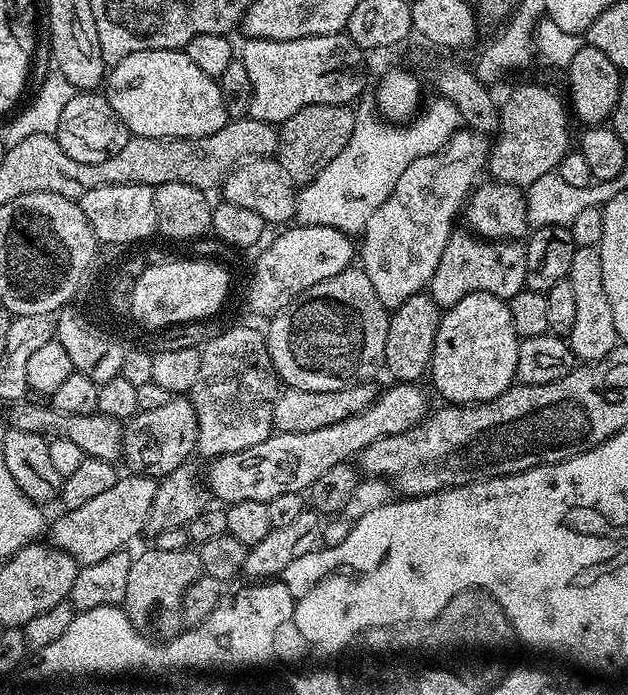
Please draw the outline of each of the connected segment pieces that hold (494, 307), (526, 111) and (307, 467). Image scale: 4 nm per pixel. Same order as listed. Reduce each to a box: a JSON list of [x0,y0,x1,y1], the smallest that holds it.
[[430,292,521,404],[487,84,570,189],[210,382,429,505]]

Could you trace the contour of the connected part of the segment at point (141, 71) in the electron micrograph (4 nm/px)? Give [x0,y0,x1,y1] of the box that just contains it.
[106,50,230,140]

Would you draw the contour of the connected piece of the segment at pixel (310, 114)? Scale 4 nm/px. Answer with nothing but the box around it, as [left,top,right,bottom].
[275,104,356,186]

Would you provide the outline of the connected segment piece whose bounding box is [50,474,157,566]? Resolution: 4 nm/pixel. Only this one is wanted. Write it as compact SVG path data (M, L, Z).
M121 475L114 482L114 486L106 490L106 494L98 494L98 498L93 498L83 506L61 511L61 516L53 524L51 521L51 543L73 556L77 565L102 562L102 558L127 549L128 543L140 531L142 533L145 531L150 506L154 506L157 481L151 476L127 475Z

